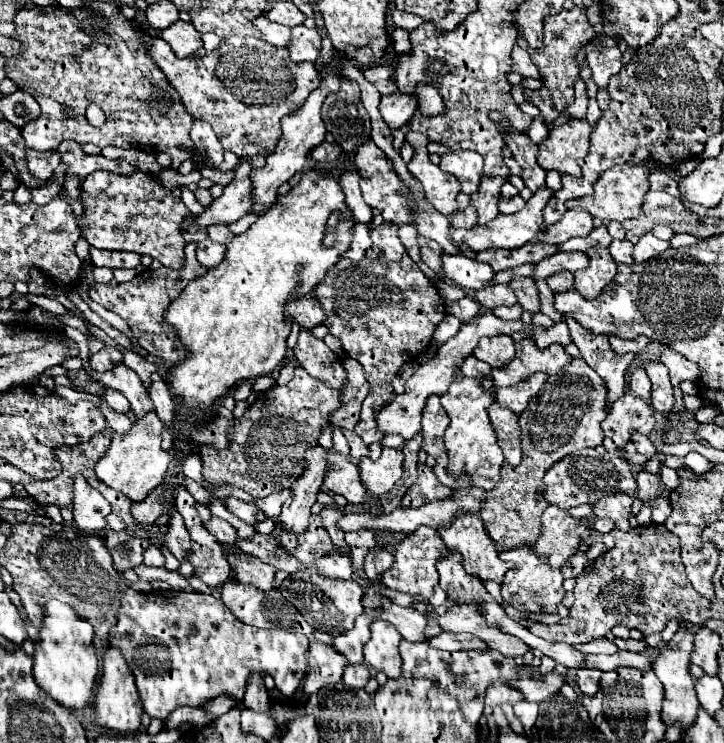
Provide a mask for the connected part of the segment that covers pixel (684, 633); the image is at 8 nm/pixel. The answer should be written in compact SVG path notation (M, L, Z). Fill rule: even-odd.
M679 627L679 631L673 635L673 639L659 651L659 655L653 661L653 673L665 687L665 701L663 701L663 711L661 717L665 723L681 723L689 725L693 717L697 717L697 693L693 685L693 675L689 673L691 665L691 651L693 651L693 633L687 627Z

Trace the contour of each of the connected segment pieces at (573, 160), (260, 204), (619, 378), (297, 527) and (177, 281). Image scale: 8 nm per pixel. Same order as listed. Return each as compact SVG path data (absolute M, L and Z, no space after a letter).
M569 119L565 125L551 129L549 137L539 145L537 163L543 169L581 177L577 161L589 153L589 133L591 125L585 119Z
M327 71L321 77L321 85L305 99L305 103L291 115L285 115L281 119L283 125L283 137L279 139L275 151L267 157L267 165L263 169L253 169L251 179L253 179L253 213L263 213L265 209L269 209L275 201L277 201L277 187L285 181L289 181L295 173L299 173L305 167L307 155L311 153L313 147L317 147L319 143L323 143L325 139L325 125L321 119L321 105L325 101L325 97L329 93L337 93L341 89L341 77L333 71Z
M569 321L569 331L573 337L573 343L579 347L583 359L605 379L609 389L609 403L613 403L617 397L625 393L625 371L635 359L633 353L619 355L611 349L607 335L597 335L583 325L577 325L577 321Z
M321 445L309 449L307 463L305 473L293 483L291 497L285 501L277 523L283 533L293 533L297 537L305 533L311 517L309 509L321 489L321 477L325 475L325 449Z
M195 241L185 245L185 267L181 271L173 271L173 269L165 269L165 267L145 269L143 273L135 275L135 279L131 279L129 283L119 283L119 285L95 283L89 289L89 297L93 301L97 301L99 305L103 305L105 309L117 313L121 319L125 319L131 333L137 337L139 345L143 349L147 349L149 355L161 359L163 363L177 363L177 361L181 361L181 357L185 357L185 353L181 353L181 345L175 343L173 329L159 329L159 325L163 323L163 313L167 311L169 303L179 297L179 293L185 289L187 281L201 275L201 265L197 265L195 249L197 249Z

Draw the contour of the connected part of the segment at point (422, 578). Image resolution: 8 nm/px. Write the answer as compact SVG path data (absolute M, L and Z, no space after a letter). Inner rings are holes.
M421 527L413 533L409 533L395 551L395 563L393 569L389 569L389 573L385 573L385 577L381 577L381 581L391 587L397 589L401 593L409 593L409 595L423 595L423 597L431 597L433 595L433 587L439 583L437 581L437 561L441 561L443 557L447 557L449 549L445 547L441 535L431 529L431 527Z

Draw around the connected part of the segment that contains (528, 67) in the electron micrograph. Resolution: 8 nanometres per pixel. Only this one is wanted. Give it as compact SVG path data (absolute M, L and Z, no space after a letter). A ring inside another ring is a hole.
M517 45L517 49L513 49L513 71L523 77L539 79L539 69L533 65L529 53L525 49L521 49L519 45Z

